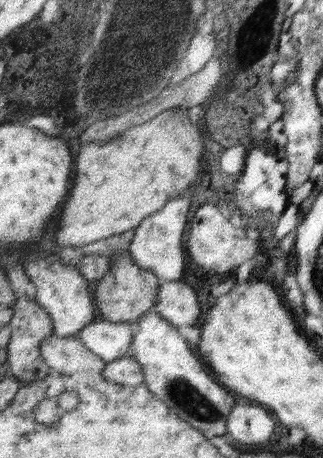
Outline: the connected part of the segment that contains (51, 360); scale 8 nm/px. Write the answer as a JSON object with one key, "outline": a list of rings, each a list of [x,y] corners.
{"outline":[[[53,333],[41,343],[40,353],[49,371],[59,374],[84,372],[100,374],[106,367],[106,362],[89,351],[79,337],[57,337]]]}

